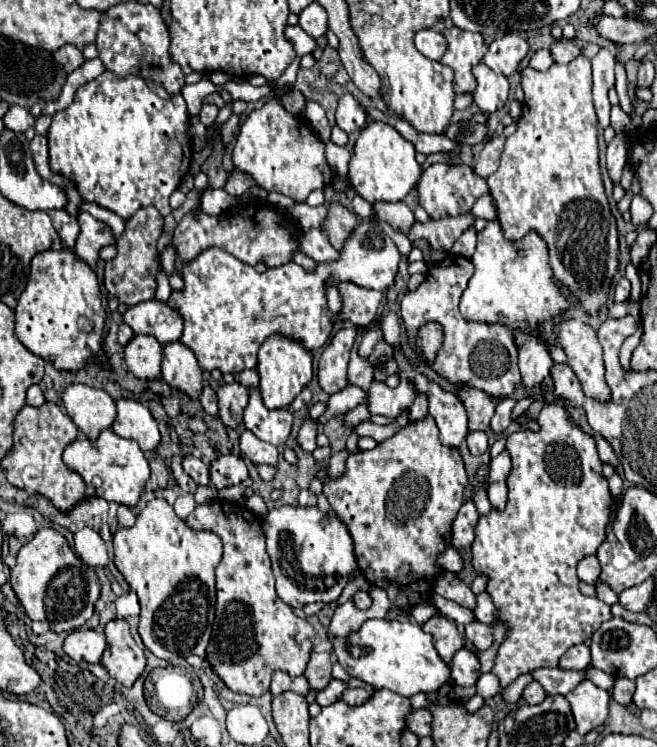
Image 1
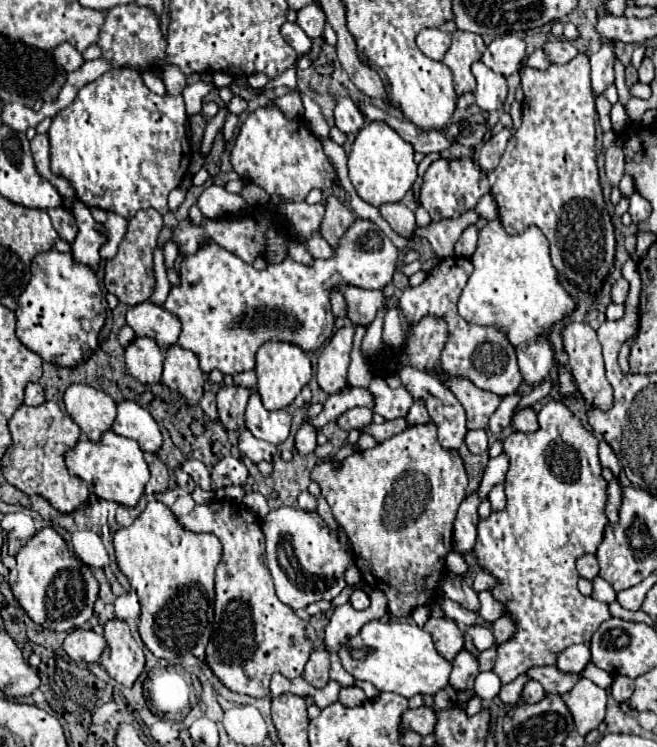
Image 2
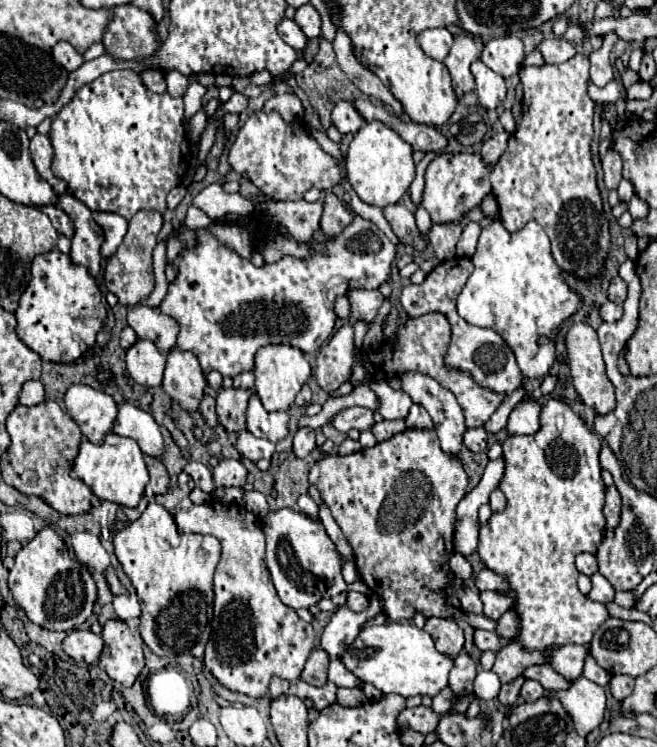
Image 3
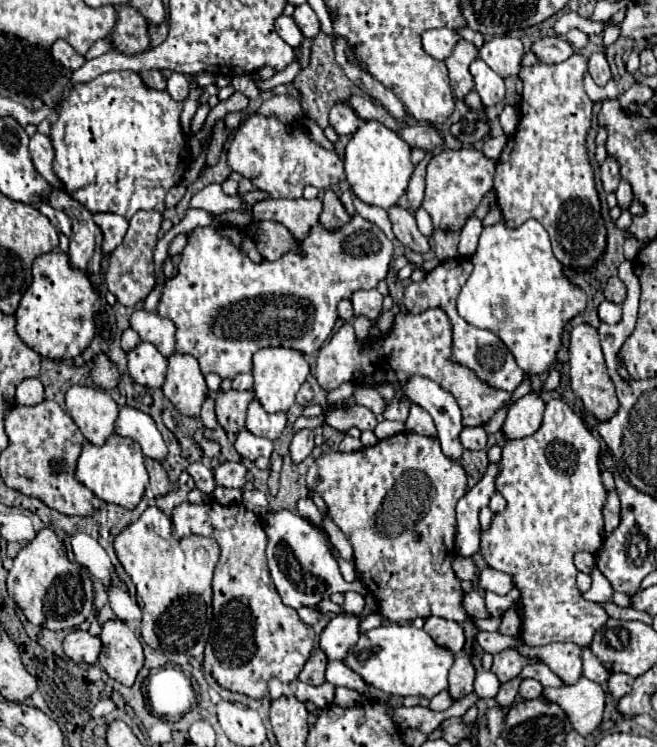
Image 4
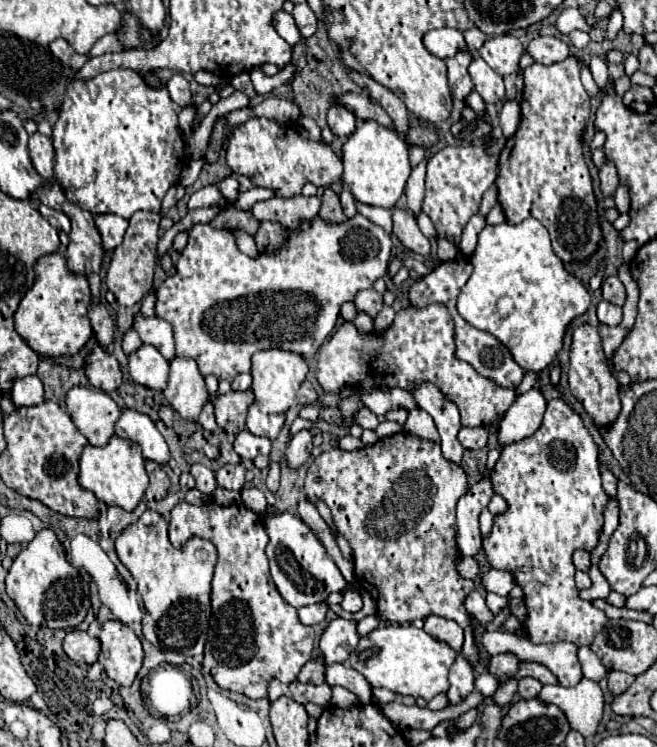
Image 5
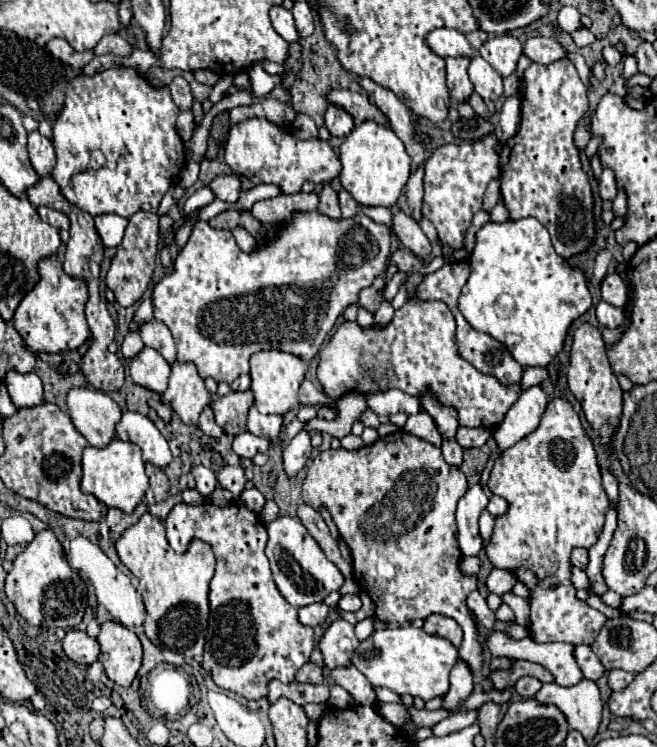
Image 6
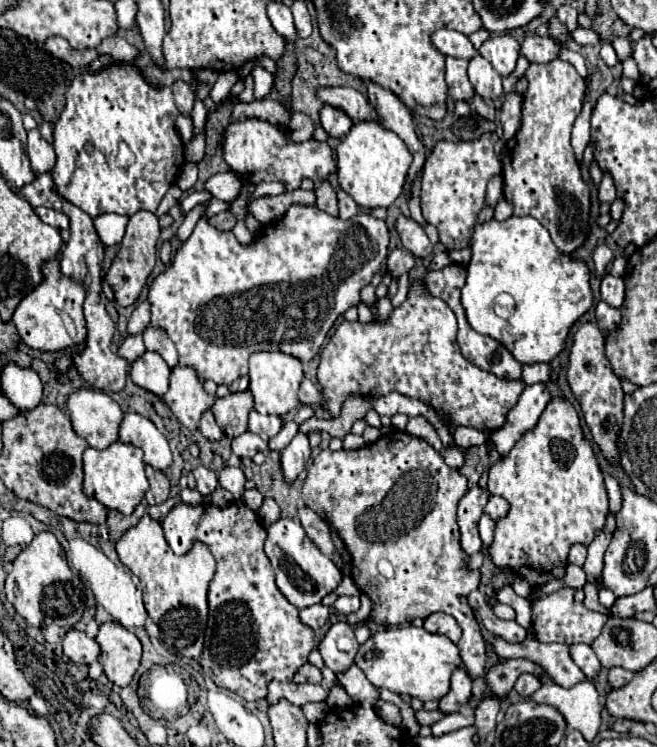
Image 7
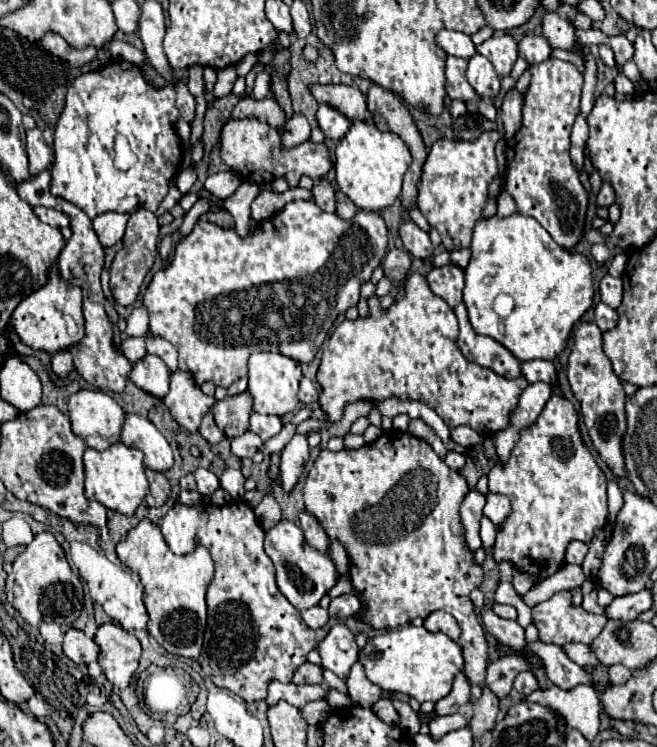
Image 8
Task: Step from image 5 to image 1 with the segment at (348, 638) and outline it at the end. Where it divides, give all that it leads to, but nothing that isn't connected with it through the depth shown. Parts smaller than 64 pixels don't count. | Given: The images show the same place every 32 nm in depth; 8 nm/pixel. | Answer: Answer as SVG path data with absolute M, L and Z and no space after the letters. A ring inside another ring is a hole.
M348 600L346 604L338 606L332 616L332 622L328 626L328 640L334 642L336 638L346 638L348 634L358 632L368 618L382 618L382 614L364 614L352 604L352 600Z

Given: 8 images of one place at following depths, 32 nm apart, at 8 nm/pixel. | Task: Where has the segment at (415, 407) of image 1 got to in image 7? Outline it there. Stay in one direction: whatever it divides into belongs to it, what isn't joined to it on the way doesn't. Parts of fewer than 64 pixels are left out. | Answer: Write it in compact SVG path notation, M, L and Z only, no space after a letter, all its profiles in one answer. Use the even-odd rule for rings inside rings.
M422 416L410 418L410 422L408 422L408 428L406 428L406 430L408 430L410 434L414 434L414 436L418 436L418 438L426 440L428 444L432 444L432 448L434 448L436 452L444 454L444 446L442 446L442 442L440 442L440 438L438 438L436 430L432 428L432 424L430 424L426 418L422 418Z

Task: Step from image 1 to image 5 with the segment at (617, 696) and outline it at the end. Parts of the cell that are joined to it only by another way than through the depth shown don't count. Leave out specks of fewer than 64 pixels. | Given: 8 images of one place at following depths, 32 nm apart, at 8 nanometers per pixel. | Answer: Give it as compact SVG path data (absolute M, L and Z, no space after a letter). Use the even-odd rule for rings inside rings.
M612 670L608 672L608 688L612 694L620 694L624 690L628 690L628 686L632 684L634 676L632 674L626 674L626 672L618 672L618 670Z

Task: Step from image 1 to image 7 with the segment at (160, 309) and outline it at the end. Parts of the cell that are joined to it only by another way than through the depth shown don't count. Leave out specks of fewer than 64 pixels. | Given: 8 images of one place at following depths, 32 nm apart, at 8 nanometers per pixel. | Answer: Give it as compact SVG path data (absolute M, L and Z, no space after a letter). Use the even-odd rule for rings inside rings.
M148 326L144 332L144 344L146 344L146 350L160 354L170 368L174 368L178 364L176 346L168 340L168 336L164 336L164 332L156 332L156 328Z

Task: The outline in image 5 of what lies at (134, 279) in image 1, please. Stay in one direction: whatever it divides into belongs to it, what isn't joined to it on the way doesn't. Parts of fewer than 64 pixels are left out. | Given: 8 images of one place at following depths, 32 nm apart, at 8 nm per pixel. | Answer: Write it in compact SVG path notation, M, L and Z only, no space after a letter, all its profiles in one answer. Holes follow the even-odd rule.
M136 212L130 218L130 226L124 234L124 242L114 250L114 256L112 256L108 274L106 274L106 286L116 296L120 306L134 306L152 288L154 266L156 266L158 224L160 224L160 214L156 214L156 212Z

